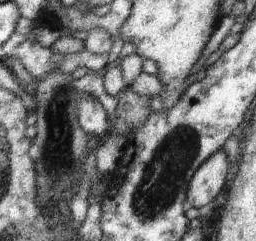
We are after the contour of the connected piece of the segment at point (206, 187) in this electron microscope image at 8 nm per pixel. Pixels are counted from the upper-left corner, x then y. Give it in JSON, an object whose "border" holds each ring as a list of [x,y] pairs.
{"border":[[[224,151],[210,155],[194,173],[186,193],[186,206],[202,208],[210,204],[224,189],[224,180],[230,168]]]}

